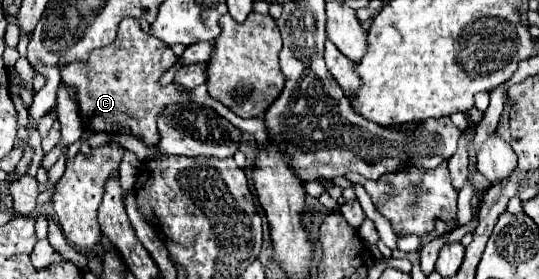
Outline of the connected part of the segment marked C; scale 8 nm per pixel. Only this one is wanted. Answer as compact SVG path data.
M123 18L123 22L119 24L117 30L117 38L99 50L93 50L89 60L83 62L71 62L69 66L65 66L61 70L61 78L67 86L71 86L77 94L77 104L79 104L79 116L83 120L83 126L91 132L115 132L115 134L129 134L135 136L139 140L143 140L149 146L157 146L159 142L159 128L155 126L155 118L163 112L163 106L175 104L175 102L189 102L189 90L179 90L179 86L175 86L175 82L161 86L159 80L161 76L177 62L177 56L171 52L169 46L165 46L165 42L161 42L159 38L145 34L139 26L139 20L135 18Z

